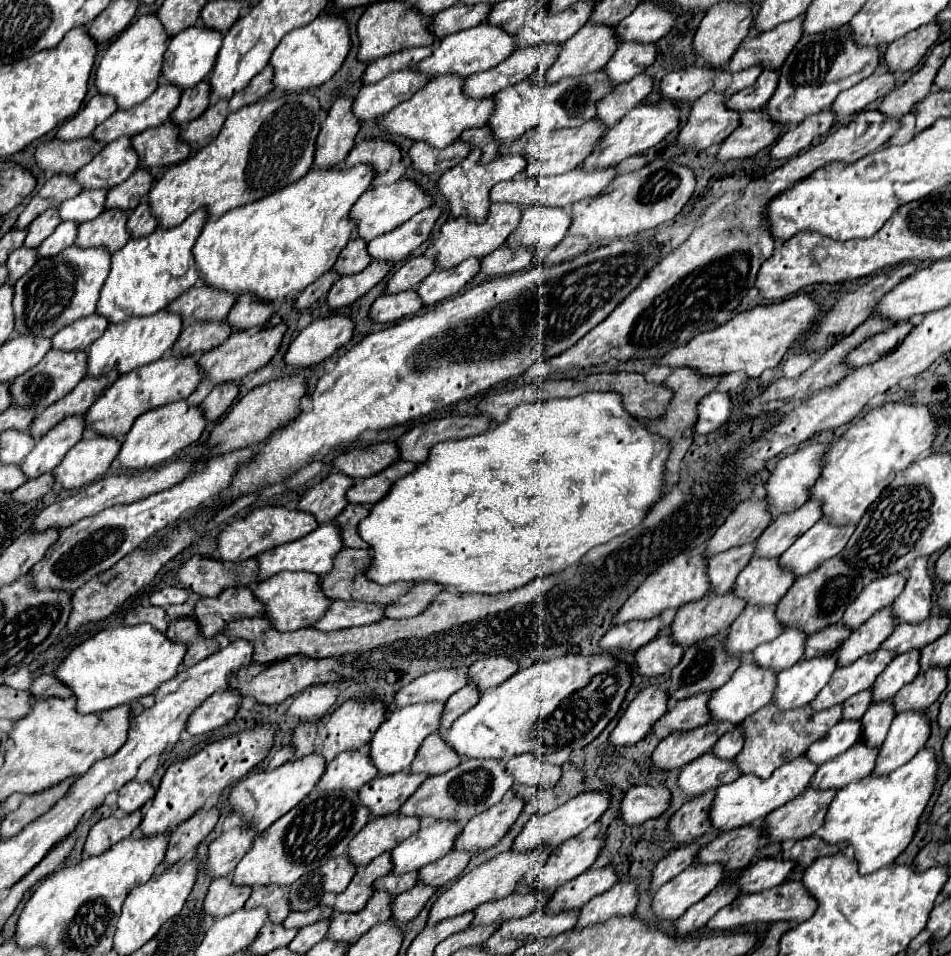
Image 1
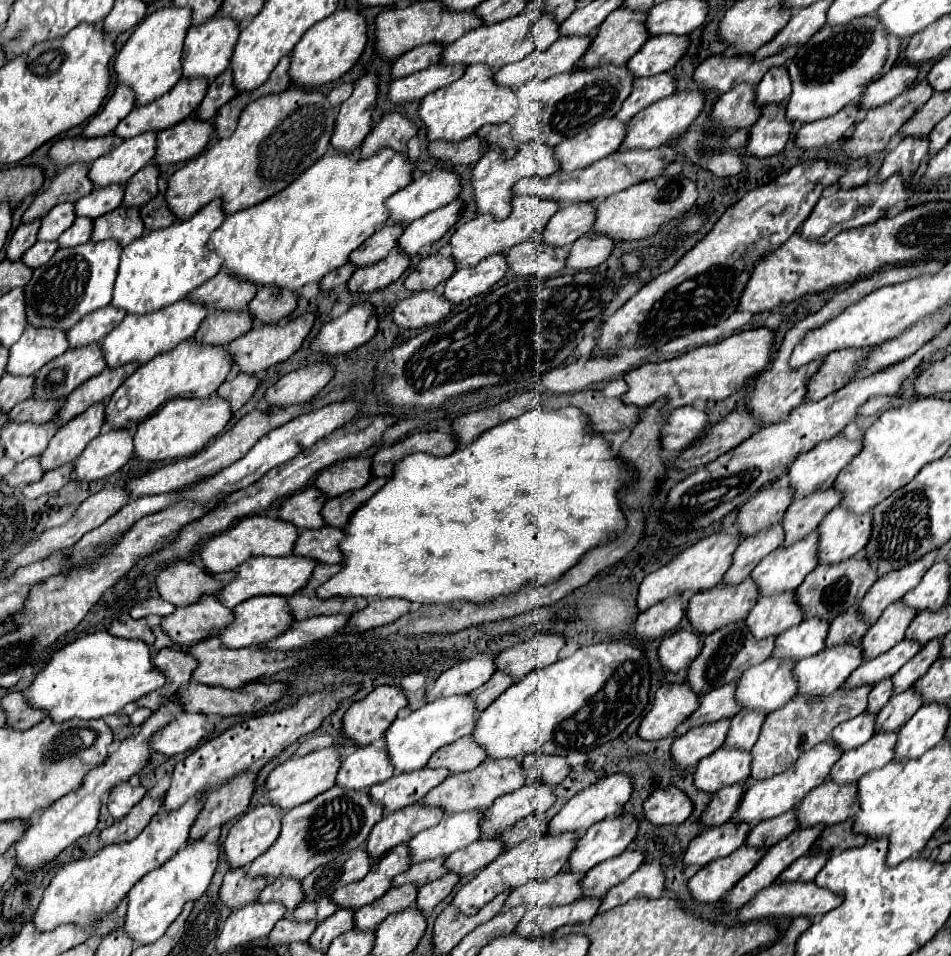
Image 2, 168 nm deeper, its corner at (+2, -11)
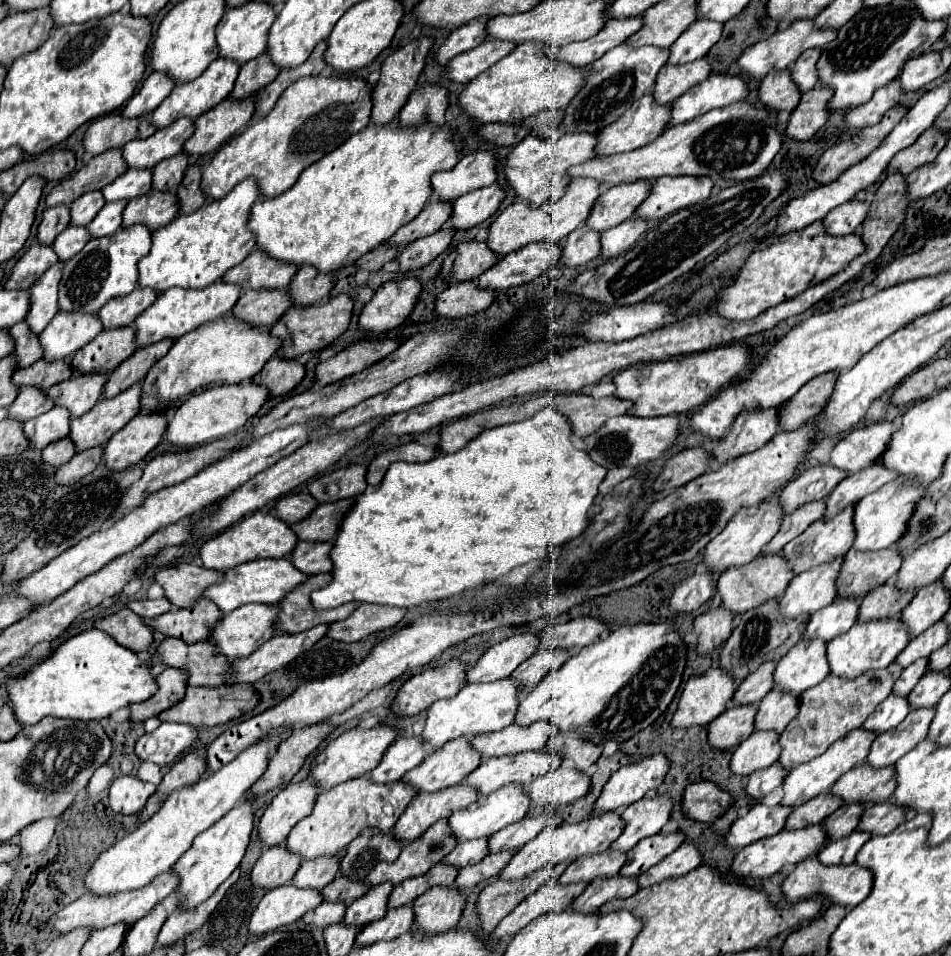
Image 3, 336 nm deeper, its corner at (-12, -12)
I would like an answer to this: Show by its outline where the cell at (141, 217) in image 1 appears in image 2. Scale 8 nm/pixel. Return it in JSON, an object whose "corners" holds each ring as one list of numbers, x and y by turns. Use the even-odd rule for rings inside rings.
{"corners":[[158,194,158,196,152,198,148,204,144,204,144,206,140,208,140,216,142,216,144,228,146,228,148,232,168,228,168,226,174,222,174,216,172,216,172,212,168,210,168,206,166,206,166,202,164,202,164,194]]}

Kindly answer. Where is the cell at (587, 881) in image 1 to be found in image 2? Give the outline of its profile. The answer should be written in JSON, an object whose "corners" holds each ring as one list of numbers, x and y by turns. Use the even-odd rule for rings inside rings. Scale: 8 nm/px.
{"corners":[[626,850,624,854,620,854,612,860,606,860,604,864,598,864,596,868,588,870,584,874,584,878,580,880,582,898,586,898,586,896,602,898,604,892,618,886,634,870,638,870,638,866,642,862,644,862,644,852,642,850]]}

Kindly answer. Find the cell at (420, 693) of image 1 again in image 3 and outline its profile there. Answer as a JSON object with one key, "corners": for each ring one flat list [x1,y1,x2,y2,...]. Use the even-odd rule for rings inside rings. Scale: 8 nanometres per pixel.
{"corners":[[520,633,492,645,480,661,468,669,468,683,490,683,512,675,522,661,534,655,538,645,540,633]]}

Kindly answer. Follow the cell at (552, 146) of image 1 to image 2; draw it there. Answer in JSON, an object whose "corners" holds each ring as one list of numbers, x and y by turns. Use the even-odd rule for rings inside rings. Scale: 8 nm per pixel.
{"corners":[[608,118,558,144,554,148,554,160,560,164,560,172,570,174,574,170,588,168,600,158,616,152,620,140,624,140,624,128,624,122]]}

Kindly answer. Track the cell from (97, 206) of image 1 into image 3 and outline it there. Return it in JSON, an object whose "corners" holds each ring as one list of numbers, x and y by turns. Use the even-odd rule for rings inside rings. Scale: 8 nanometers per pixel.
{"corners":[[128,169,120,175,114,183,102,189,106,201,120,201,120,199,134,199,146,195,152,187,152,171,150,169]]}

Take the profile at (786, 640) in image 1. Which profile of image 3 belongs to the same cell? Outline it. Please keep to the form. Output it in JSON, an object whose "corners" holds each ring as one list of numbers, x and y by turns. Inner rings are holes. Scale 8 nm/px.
{"corners":[[838,597,830,605,822,607,810,619,804,637,806,639,824,639,832,641,836,635,846,633,858,621,860,599,854,597]]}

